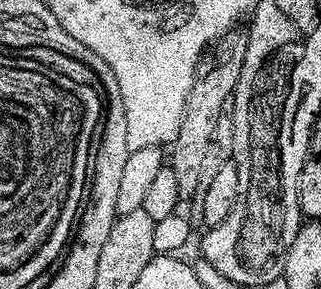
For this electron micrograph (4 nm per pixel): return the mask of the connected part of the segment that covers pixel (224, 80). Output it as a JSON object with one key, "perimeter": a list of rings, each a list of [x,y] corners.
{"perimeter":[[[232,28],[199,59],[199,67],[195,69],[195,83],[193,88],[189,88],[189,96],[181,112],[181,124],[170,147],[171,154],[169,150],[169,168],[177,176],[180,199],[187,200],[200,193],[199,184],[205,155],[213,140],[217,120],[228,109],[237,88],[237,80],[241,80],[241,64],[245,64],[246,47],[246,33],[242,29]]]}

